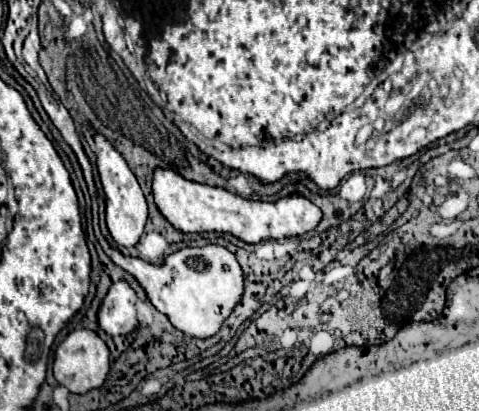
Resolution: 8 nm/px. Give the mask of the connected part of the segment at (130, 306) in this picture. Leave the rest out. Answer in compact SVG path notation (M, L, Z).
M125 280L113 282L97 314L99 326L112 337L127 336L137 332L139 320L135 312L135 302L137 294Z

